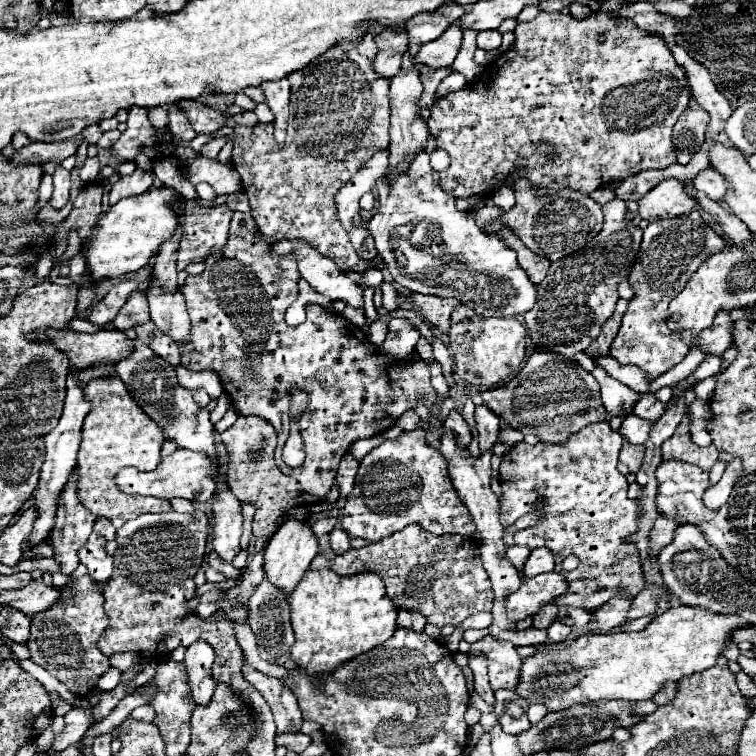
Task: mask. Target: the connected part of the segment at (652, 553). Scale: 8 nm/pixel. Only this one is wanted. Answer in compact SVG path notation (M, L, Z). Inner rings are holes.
M658 516L658 520L654 522L654 528L650 530L650 548L648 548L648 556L650 560L658 556L658 552L672 542L674 538L674 530L680 522L674 522L670 518L664 518L664 516Z

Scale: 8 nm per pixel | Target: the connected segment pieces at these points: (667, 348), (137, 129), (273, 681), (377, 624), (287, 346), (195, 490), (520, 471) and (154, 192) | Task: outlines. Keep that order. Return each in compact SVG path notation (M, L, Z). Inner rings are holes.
M694 210L688 216L676 216L668 220L650 222L644 230L644 240L640 248L640 256L628 276L628 282L634 290L634 298L624 314L618 336L610 346L610 356L614 356L620 364L636 364L650 378L656 378L682 362L686 354L678 354L674 350L674 338L666 326L668 304L686 286L694 270L714 252L724 250L728 244L702 220L702 216Z
M132 106L128 110L128 128L114 142L110 154L116 160L126 162L126 160L134 160L138 154L144 154L144 150L154 150L154 148L158 148L156 128L148 120L148 110L140 106Z
M246 658L242 660L242 674L268 702L268 706L274 714L276 726L278 726L278 734L298 732L300 724L302 724L302 714L300 714L300 708L298 708L298 702L296 702L296 696L292 694L292 690L282 686L282 682L278 678L258 672L254 666L248 664Z
M308 570L288 596L288 602L296 636L290 660L316 680L332 674L352 658L380 646L396 630L398 608L386 598L384 582L378 574L338 576L332 570Z
M234 212L230 222L230 236L222 252L214 254L214 260L206 260L204 272L198 276L188 276L184 286L180 288L186 298L186 310L192 322L190 342L194 350L192 354L182 354L182 366L188 370L214 370L224 384L224 392L230 394L238 414L256 414L266 418L278 434L276 466L284 474L296 478L302 484L304 492L316 498L324 498L334 484L340 458L348 452L354 440L370 438L384 432L386 428L396 424L398 416L404 410L416 406L418 396L434 394L430 386L430 372L418 356L408 358L406 370L400 370L388 358L380 358L380 350L366 342L366 334L362 334L360 328L346 322L340 314L332 314L320 308L318 304L308 304L306 322L290 328L284 322L284 312L298 296L296 284L300 280L300 274L296 270L296 258L294 254L274 256L272 244L264 242L256 232L256 220L252 218L252 214ZM292 390L302 390L308 394L308 408L298 420L300 436L306 450L306 460L300 468L286 468L280 454L290 434Z
M178 448L172 456L166 456L158 464L158 468L152 472L122 468L116 474L116 482L120 490L126 494L144 494L144 496L156 496L164 500L186 498L190 502L206 502L212 498L216 490L216 474L218 474L218 464L212 458L208 458L204 452L192 452L186 448Z
M596 422L572 434L568 444L516 444L502 456L498 470L502 482L500 522L510 526L518 516L526 514L526 500L544 496L548 502L540 522L532 528L518 530L514 542L530 550L544 546L552 552L556 562L554 570L568 582L566 594L554 598L552 604L556 606L566 604L594 610L618 594L636 596L644 586L638 548L630 538L638 532L642 508L638 500L626 496L628 482L616 470L620 448L622 436L608 422ZM566 556L578 556L580 564L576 570L562 570Z
M160 186L150 188L148 192L140 196L122 198L122 202L116 202L108 208L106 216L98 220L96 234L92 230L90 238L86 240L86 262L90 268L90 274L94 280L102 278L118 278L128 272L136 272L138 268L146 266L150 258L156 254L156 250L174 236L180 224L180 200L174 188Z

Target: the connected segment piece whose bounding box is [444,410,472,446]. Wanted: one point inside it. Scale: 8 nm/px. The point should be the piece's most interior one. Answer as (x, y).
(455, 422)

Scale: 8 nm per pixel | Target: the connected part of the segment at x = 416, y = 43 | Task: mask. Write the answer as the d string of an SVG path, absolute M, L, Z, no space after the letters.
M446 2L434 12L422 12L410 18L410 22L406 22L410 50L420 50L422 44L438 38L446 30L446 26L450 26L454 20L460 20L462 14L464 14L462 6L458 6L456 2Z

